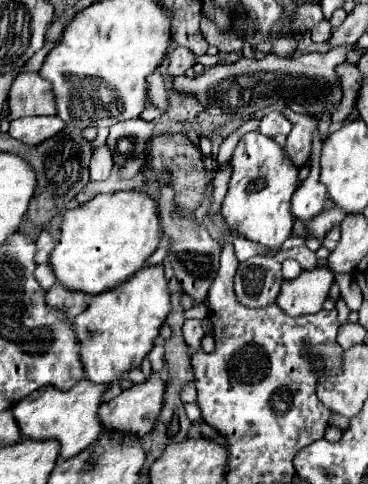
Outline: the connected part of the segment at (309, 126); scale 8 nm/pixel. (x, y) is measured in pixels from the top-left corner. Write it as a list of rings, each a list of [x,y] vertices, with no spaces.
[[[285,108],[281,112],[293,124],[293,130],[287,136],[285,152],[295,166],[303,166],[309,160],[309,148],[311,148],[311,142],[313,142],[313,132],[317,130],[319,124],[317,124],[315,118],[307,116],[307,114],[297,114],[289,108]]]

